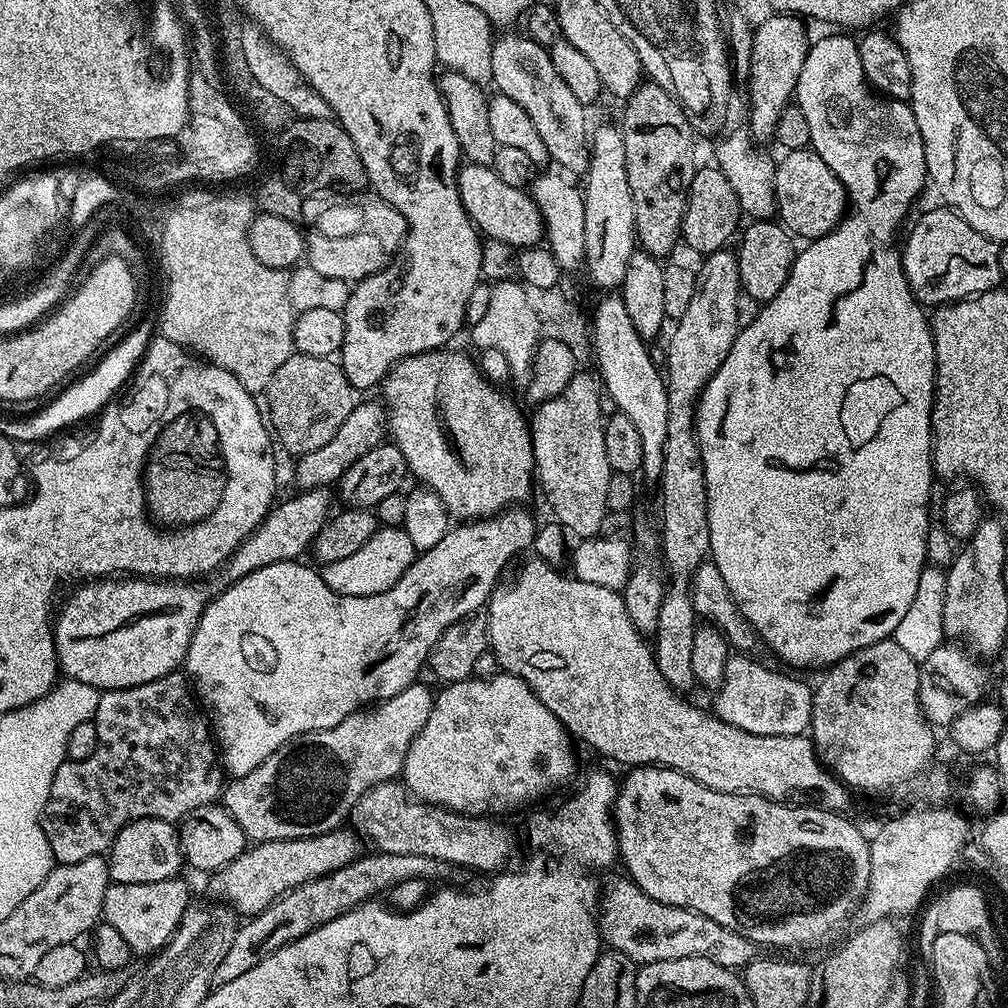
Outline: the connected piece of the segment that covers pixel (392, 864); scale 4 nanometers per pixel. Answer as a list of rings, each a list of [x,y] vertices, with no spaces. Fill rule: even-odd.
[[[376,852],[371,855],[361,854],[357,856],[354,862],[342,866],[330,874],[319,876],[310,882],[300,884],[282,898],[278,898],[270,906],[266,906],[266,910],[262,910],[257,916],[247,917],[237,927],[229,952],[222,958],[221,964],[217,969],[214,970],[214,975],[211,979],[213,988],[220,988],[226,985],[227,982],[232,982],[244,973],[244,970],[254,970],[254,966],[258,966],[258,962],[262,962],[262,958],[270,958],[270,954],[274,954],[274,950],[278,950],[282,946],[286,946],[290,942],[310,934],[310,930],[314,930],[318,926],[338,918],[350,910],[354,910],[359,904],[367,904],[368,901],[377,899],[381,895],[379,892],[388,892],[392,888],[393,892],[398,894],[402,890],[399,884],[404,884],[407,880],[444,880],[440,882],[448,882],[451,881],[448,879],[451,878],[452,872],[454,873],[453,865],[434,858],[426,858],[425,856],[415,856],[414,854],[402,854],[399,856],[398,854],[386,854],[385,852]]]

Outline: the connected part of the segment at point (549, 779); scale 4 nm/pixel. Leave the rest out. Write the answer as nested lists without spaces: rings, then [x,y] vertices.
[[[503,670],[497,673],[497,676],[488,676],[485,680],[469,678],[444,684],[441,692],[435,693],[430,718],[426,718],[426,726],[422,726],[410,742],[404,759],[402,783],[416,799],[462,812],[466,816],[487,817],[489,814],[500,814],[496,812],[524,808],[542,799],[544,792],[562,787],[575,774],[574,740],[562,722],[558,722],[558,718],[542,706],[526,682]]]

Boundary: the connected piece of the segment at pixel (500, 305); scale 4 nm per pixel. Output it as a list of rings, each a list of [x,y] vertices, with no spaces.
[[[517,279],[497,280],[492,284],[488,313],[476,324],[471,325],[472,340],[481,349],[493,348],[506,358],[513,377],[527,382],[532,376],[532,364],[536,348],[542,341],[538,318],[526,298],[526,287]]]

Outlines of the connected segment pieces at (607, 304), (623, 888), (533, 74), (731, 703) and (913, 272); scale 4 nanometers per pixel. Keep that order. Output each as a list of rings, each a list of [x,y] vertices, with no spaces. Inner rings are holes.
[[[604,294],[600,301],[596,304],[596,309],[590,312],[590,333],[591,333],[591,345],[594,353],[594,364],[595,367],[600,367],[598,371],[599,379],[602,381],[603,391],[613,400],[615,411],[626,414],[626,418],[630,418],[630,422],[634,422],[634,427],[638,429],[638,435],[642,438],[642,466],[640,472],[646,479],[652,480],[652,482],[659,481],[660,475],[662,474],[662,458],[664,457],[664,447],[666,446],[666,418],[668,417],[668,389],[666,387],[666,376],[663,371],[660,372],[656,369],[656,364],[652,361],[652,356],[648,353],[649,345],[640,337],[638,330],[634,330],[634,322],[630,322],[630,314],[626,314],[626,306],[624,305],[624,299],[619,294]]]
[[[630,878],[624,880],[612,880],[608,885],[603,885],[598,896],[598,923],[603,943],[613,952],[626,954],[626,958],[636,961],[643,966],[650,962],[662,962],[674,958],[706,958],[723,968],[743,970],[752,960],[757,959],[757,945],[752,944],[742,934],[730,930],[726,926],[718,926],[710,918],[702,914],[692,912],[688,908],[675,908],[666,902],[658,902],[650,898]]]
[[[526,34],[504,36],[501,40],[499,37],[492,45],[492,84],[499,95],[514,98],[514,102],[530,114],[530,122],[534,122],[534,130],[538,130],[538,138],[542,138],[553,165],[561,164],[556,166],[568,174],[587,173],[590,127],[588,116],[584,113],[587,112],[586,106],[574,98],[570,86],[566,86],[558,74],[552,53],[545,45],[534,42]]]
[[[748,654],[729,655],[716,700],[714,714],[738,730],[763,736],[802,736],[812,723],[812,693],[800,680],[782,672],[771,672]]]
[[[947,206],[932,208],[912,229],[908,237],[903,237],[900,261],[906,274],[906,282],[914,294],[914,298],[922,306],[939,306],[942,304],[954,304],[958,300],[969,300],[991,288],[999,288],[1002,284],[1002,266],[998,266],[1000,257],[1000,244],[995,240],[986,238],[970,226],[958,213]]]

